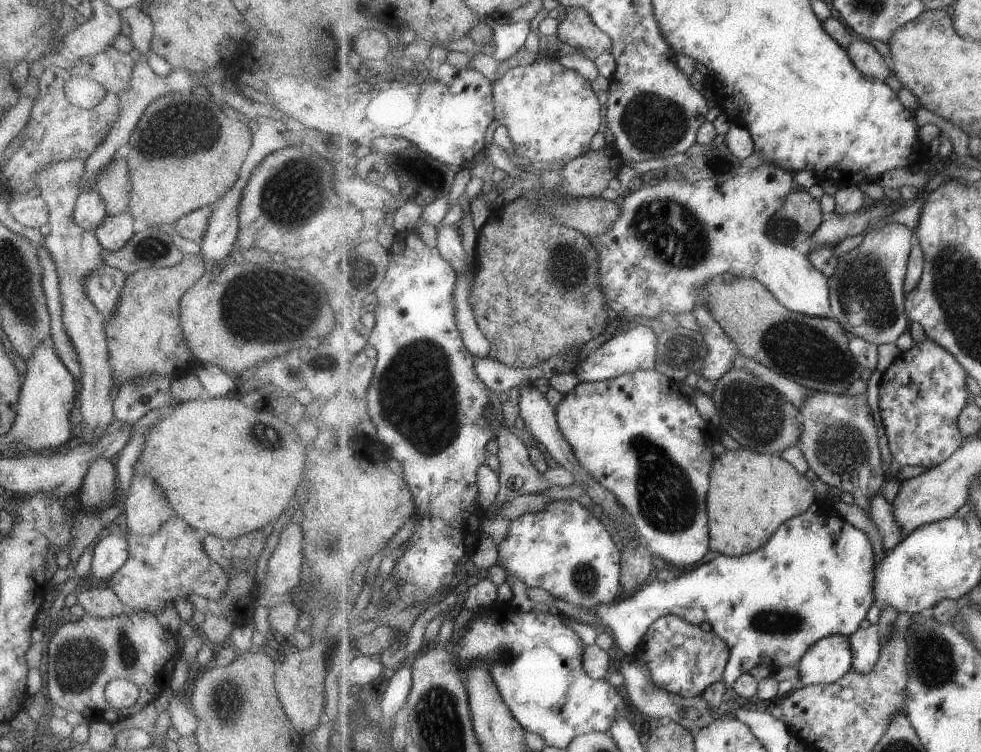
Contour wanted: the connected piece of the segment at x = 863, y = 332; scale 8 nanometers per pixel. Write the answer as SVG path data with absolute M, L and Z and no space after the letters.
M899 222L881 224L865 234L857 247L839 258L835 274L829 279L831 314L849 334L864 338L879 346L897 342L899 336L908 330L911 320L905 304L905 276L908 270L908 258L911 256L916 237L916 231L905 224L899 224Z

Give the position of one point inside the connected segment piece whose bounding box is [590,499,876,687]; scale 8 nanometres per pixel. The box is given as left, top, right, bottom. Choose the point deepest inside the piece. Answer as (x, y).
(816, 578)

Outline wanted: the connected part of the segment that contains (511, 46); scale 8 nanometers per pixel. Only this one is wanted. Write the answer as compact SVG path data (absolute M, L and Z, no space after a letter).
M495 18L489 23L489 26L493 26L493 43L496 47L491 57L500 61L510 59L516 52L519 52L531 32L529 22L525 20L517 23L499 24Z

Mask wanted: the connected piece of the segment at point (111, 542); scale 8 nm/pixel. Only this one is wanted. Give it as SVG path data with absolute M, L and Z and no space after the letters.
M112 528L107 536L95 544L89 570L95 578L107 581L127 560L128 548L124 536Z

